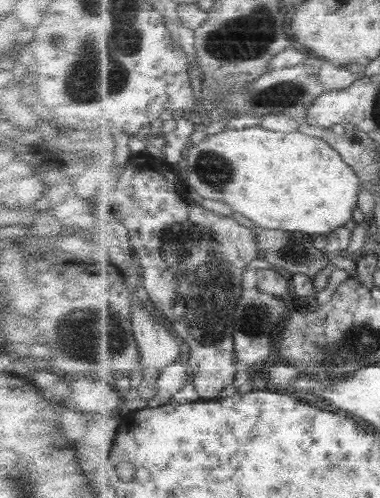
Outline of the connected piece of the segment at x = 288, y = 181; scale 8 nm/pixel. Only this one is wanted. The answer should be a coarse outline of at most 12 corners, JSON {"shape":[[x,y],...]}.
{"shape":[[261,125],[187,150],[187,181],[256,226],[329,235],[360,175]]}

